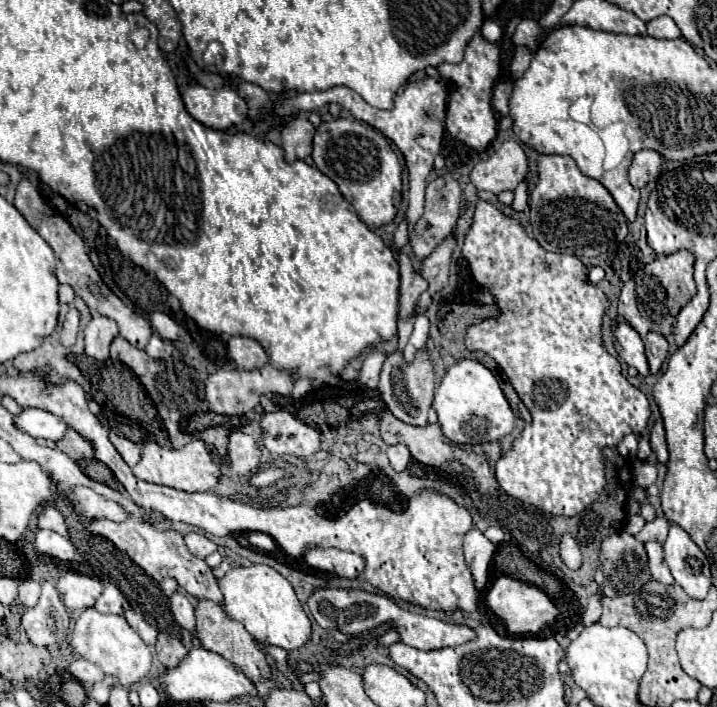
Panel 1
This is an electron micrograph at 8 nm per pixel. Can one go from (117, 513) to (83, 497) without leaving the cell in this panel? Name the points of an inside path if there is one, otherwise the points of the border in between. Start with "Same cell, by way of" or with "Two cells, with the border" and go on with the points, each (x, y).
Same cell, by way of (98, 508)

